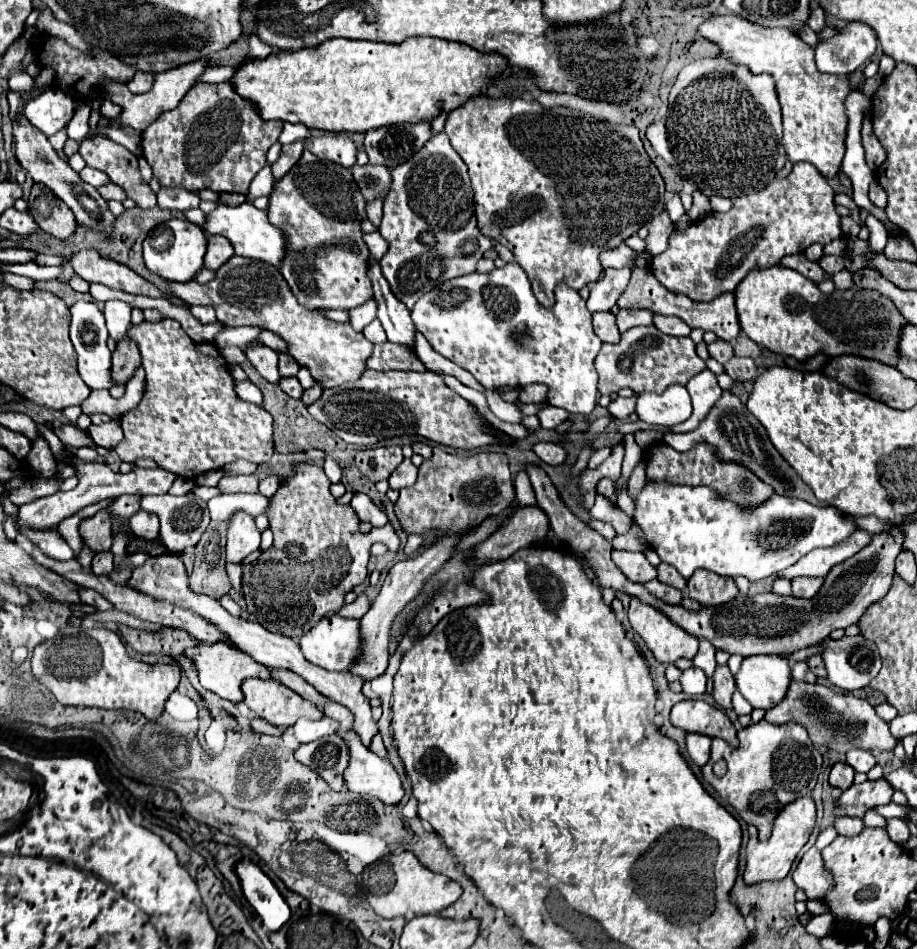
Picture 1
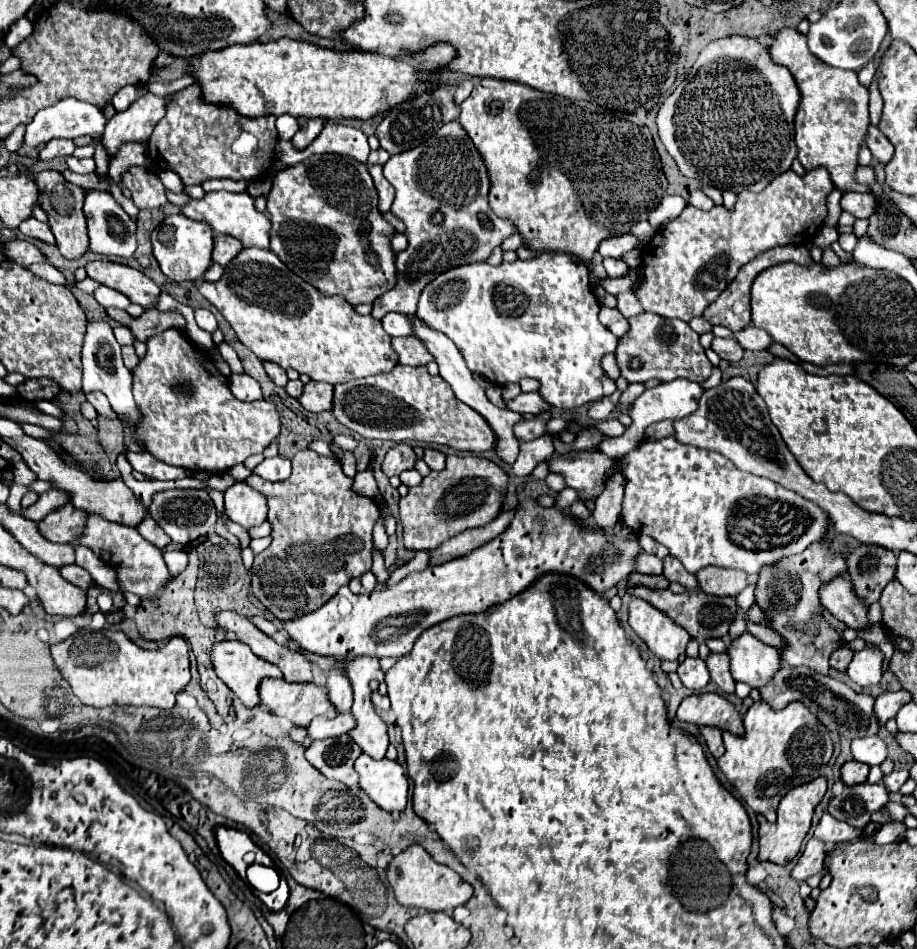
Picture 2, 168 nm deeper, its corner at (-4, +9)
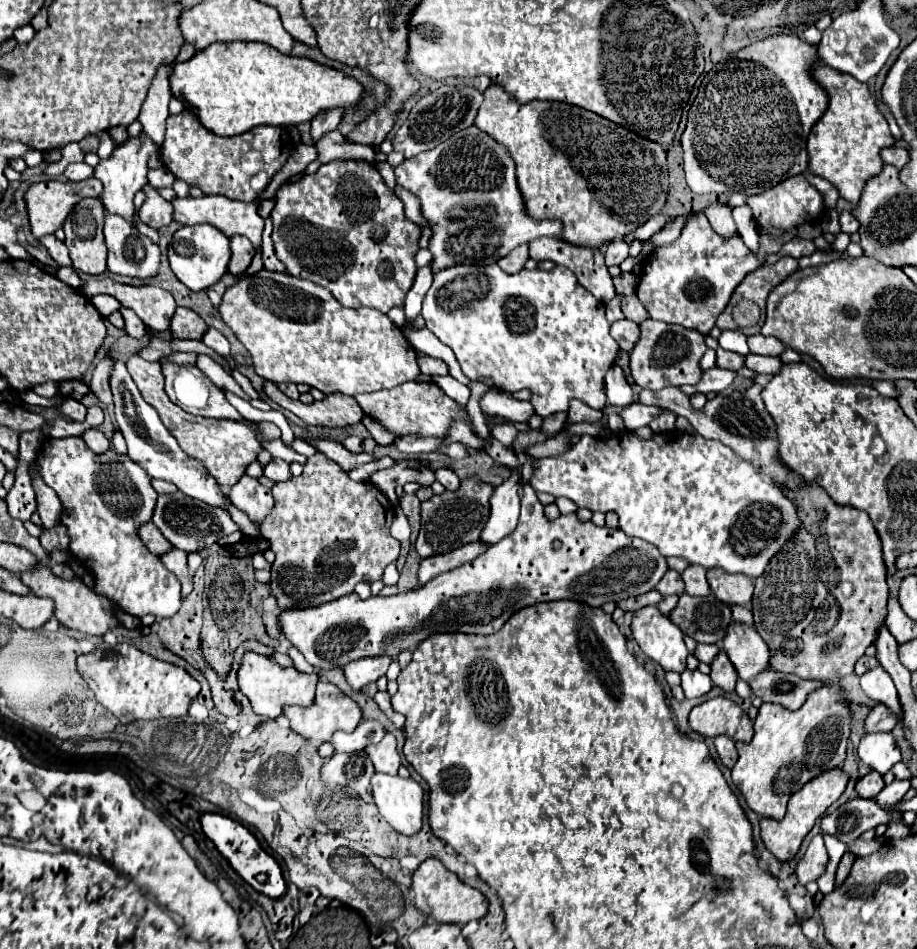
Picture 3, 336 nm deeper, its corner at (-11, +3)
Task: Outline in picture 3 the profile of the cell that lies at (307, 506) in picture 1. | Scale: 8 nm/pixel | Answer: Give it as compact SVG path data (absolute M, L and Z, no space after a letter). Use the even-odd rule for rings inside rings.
M312 455L304 465L304 473L290 477L288 483L276 483L272 495L276 503L272 513L260 523L260 533L270 541L270 549L276 553L270 587L280 609L308 609L350 595L356 583L382 579L386 565L398 559L400 543L390 537L390 523L394 519L390 501L370 481L352 481L348 473L326 455Z

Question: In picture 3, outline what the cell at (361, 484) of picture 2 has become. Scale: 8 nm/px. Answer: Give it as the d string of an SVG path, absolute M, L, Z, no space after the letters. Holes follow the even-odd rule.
M365 416L362 419L363 424L371 433L375 441L380 445L389 444L390 441L395 440L395 436L389 431L385 430L377 421L370 416Z

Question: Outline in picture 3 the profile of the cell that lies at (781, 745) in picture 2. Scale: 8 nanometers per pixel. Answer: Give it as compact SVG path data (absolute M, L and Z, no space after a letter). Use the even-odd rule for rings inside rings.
M824 685L798 711L782 705L762 703L754 719L754 737L750 743L736 743L738 761L732 769L732 783L740 789L748 807L760 817L782 819L788 799L816 775L842 767L850 739L850 697L840 685Z

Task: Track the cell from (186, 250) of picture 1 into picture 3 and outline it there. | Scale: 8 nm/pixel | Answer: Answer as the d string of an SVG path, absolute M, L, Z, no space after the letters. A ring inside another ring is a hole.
M194 225L194 227L182 227L174 233L170 249L170 267L174 275L192 291L202 291L208 289L210 285L218 283L222 275L228 271L228 261L230 261L230 245L228 237L220 233L212 225Z

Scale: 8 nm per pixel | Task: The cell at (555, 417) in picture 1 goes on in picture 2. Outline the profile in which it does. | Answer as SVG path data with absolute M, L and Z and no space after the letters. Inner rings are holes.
M521 393L521 395L517 395L513 401L507 401L507 407L509 407L511 411L529 413L529 415L541 415L541 413L553 409L553 407L549 407L549 403L545 403L545 401L541 399L539 393Z

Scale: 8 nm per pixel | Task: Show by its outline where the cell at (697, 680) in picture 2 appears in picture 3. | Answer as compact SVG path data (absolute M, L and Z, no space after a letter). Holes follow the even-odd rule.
M686 669L682 673L682 689L684 689L684 695L686 699L694 699L694 697L704 697L712 687L712 681L708 675L700 673L698 669L696 671L690 671Z

